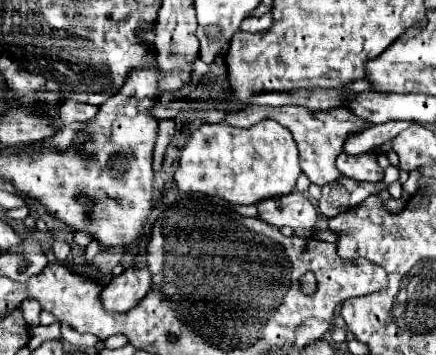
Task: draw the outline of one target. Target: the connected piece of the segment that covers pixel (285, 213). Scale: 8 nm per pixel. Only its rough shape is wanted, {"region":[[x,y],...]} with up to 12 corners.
{"region":[[299,191],[257,203],[273,227],[319,227],[319,213]]}

